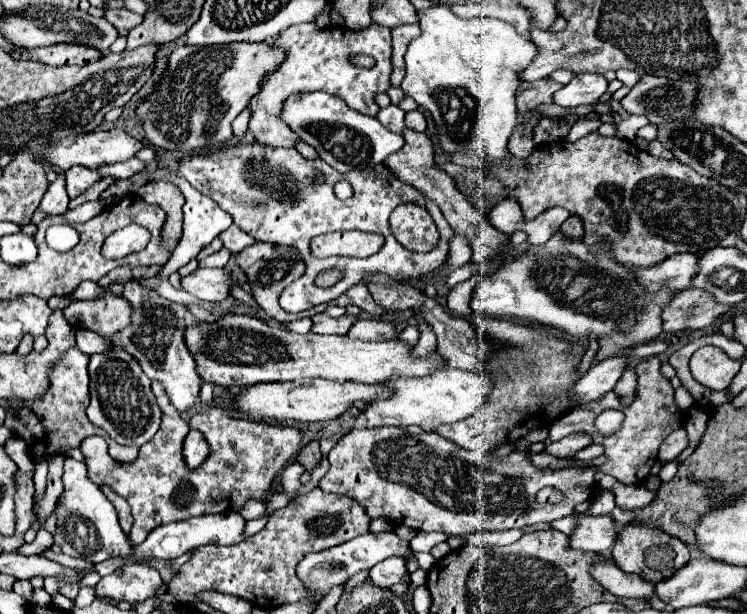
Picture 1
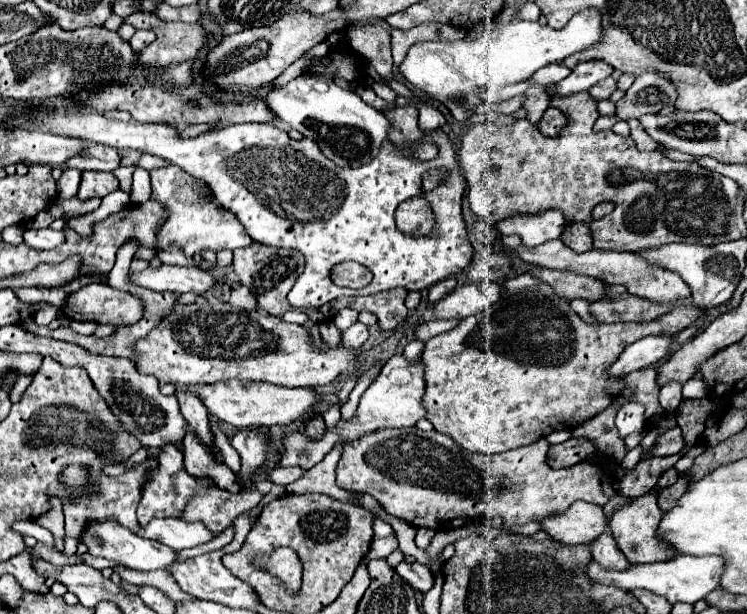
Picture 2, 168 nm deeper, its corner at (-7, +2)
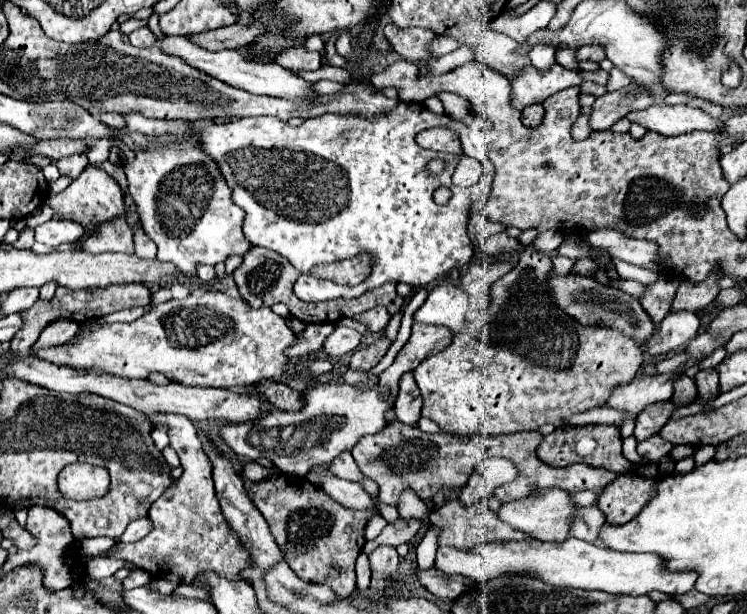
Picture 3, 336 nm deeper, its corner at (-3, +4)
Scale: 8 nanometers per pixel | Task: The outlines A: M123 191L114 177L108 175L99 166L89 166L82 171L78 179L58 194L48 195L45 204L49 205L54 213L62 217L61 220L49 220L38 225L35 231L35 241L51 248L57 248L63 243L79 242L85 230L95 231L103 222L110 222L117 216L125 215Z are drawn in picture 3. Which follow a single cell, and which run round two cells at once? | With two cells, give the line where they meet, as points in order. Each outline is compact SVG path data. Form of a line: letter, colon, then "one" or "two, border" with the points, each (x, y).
A: two, border (62, 218), (77, 221), (85, 229)

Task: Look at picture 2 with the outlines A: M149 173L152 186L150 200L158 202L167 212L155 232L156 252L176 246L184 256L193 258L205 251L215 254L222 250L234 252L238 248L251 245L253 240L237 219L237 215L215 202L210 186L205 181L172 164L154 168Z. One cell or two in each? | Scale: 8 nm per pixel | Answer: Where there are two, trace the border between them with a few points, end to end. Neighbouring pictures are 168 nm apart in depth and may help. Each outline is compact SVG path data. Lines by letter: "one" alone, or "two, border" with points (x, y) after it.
A: one

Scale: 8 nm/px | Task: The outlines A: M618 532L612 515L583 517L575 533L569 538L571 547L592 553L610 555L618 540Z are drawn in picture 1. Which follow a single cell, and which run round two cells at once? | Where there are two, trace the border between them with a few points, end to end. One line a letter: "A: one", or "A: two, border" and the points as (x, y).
A: one

